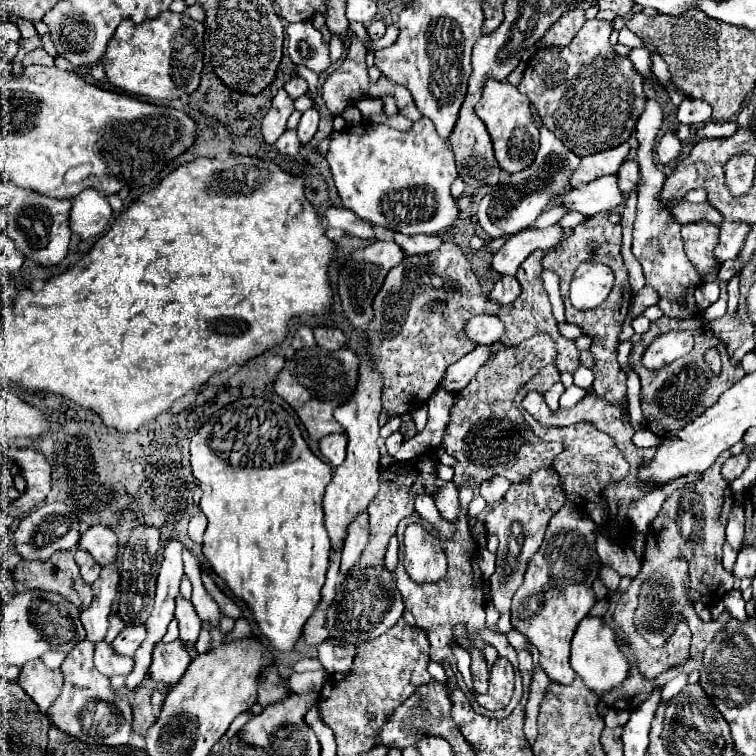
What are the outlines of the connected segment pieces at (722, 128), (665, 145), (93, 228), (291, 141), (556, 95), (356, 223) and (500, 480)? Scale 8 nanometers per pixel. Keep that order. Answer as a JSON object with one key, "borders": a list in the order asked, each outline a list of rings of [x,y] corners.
{"borders":[[[[708,121],[698,133],[696,133],[696,141],[704,139],[704,137],[730,137],[734,131],[738,129],[736,121]]],[[[670,129],[670,131],[666,131],[666,133],[664,133],[664,137],[660,139],[656,153],[658,153],[660,163],[670,165],[672,161],[676,161],[676,159],[682,155],[682,149],[684,149],[684,145],[682,145],[682,141],[678,139],[676,131],[672,131],[672,129]]],[[[84,191],[80,199],[72,201],[70,229],[80,239],[98,237],[104,233],[110,217],[112,217],[112,209],[108,199],[96,195],[96,191]]],[[[284,131],[284,135],[276,141],[276,149],[284,155],[298,155],[300,151],[300,139],[298,139],[298,133],[296,131]]],[[[586,21],[570,45],[538,49],[528,61],[524,77],[518,85],[518,91],[530,97],[530,103],[540,115],[542,125],[546,125],[572,153],[580,157],[594,155],[628,141],[648,99],[644,93],[644,81],[634,71],[630,59],[616,53],[614,45],[610,43],[610,33],[610,23]]],[[[330,207],[326,209],[324,213],[324,219],[328,221],[330,227],[338,227],[338,229],[344,229],[346,233],[350,235],[356,235],[356,237],[362,237],[362,239],[374,239],[376,233],[374,233],[374,225],[360,219],[354,211],[350,209],[338,209],[338,207]]],[[[492,477],[492,479],[488,479],[488,481],[484,481],[482,485],[480,485],[480,495],[488,501],[488,505],[492,505],[492,503],[496,503],[496,501],[500,501],[504,495],[506,495],[506,491],[510,489],[510,481],[506,479],[506,477]]]]}

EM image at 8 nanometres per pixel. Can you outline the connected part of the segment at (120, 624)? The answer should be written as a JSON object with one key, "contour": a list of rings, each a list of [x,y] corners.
{"contour":[[[118,613],[111,614],[109,616],[109,629],[108,629],[108,637],[104,640],[106,643],[111,643],[116,639],[116,635],[126,627],[126,623],[124,623],[124,619],[118,615]]]}

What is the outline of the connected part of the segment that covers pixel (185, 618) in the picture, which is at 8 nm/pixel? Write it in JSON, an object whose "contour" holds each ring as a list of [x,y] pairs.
{"contour":[[[182,595],[176,597],[176,619],[180,625],[180,639],[186,641],[188,645],[194,645],[198,639],[202,621],[200,621],[198,613],[194,611],[194,605],[188,599],[184,599]]]}

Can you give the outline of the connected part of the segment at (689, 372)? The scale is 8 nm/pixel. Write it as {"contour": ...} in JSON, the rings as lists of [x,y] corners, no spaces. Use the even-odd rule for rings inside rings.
{"contour":[[[670,317],[668,321],[662,321],[662,325],[658,321],[654,321],[650,325],[650,331],[642,335],[642,339],[632,347],[632,353],[630,353],[630,367],[638,373],[640,381],[642,381],[642,411],[644,411],[644,417],[646,417],[646,423],[648,423],[648,429],[652,433],[656,433],[658,437],[666,437],[666,435],[672,435],[676,431],[680,431],[684,425],[692,423],[692,419],[700,417],[708,407],[712,407],[718,397],[730,389],[740,377],[746,375],[746,371],[742,369],[742,365],[732,365],[728,361],[728,371],[722,371],[720,375],[714,375],[710,365],[704,361],[704,353],[708,349],[714,349],[718,347],[718,339],[712,335],[710,327],[706,327],[706,323],[700,319],[700,317],[690,317],[690,319],[676,319],[676,317]],[[668,329],[692,329],[696,331],[694,333],[694,349],[686,355],[686,357],[680,357],[676,359],[672,365],[668,367],[662,367],[660,371],[648,371],[640,359],[642,359],[642,353],[644,353],[644,347],[648,347],[648,335],[660,335]]]}

